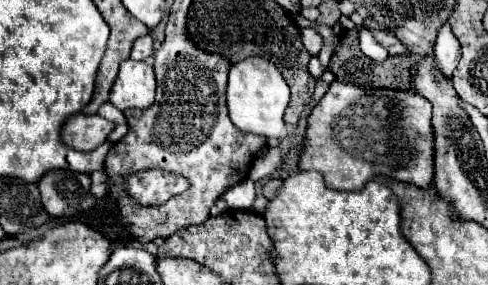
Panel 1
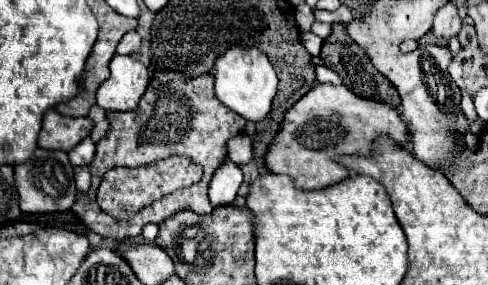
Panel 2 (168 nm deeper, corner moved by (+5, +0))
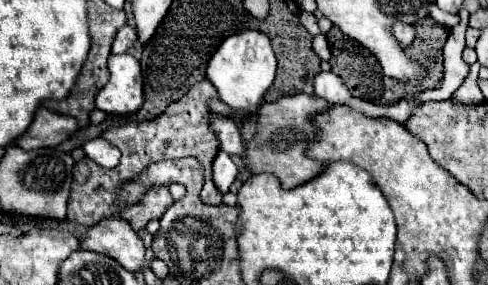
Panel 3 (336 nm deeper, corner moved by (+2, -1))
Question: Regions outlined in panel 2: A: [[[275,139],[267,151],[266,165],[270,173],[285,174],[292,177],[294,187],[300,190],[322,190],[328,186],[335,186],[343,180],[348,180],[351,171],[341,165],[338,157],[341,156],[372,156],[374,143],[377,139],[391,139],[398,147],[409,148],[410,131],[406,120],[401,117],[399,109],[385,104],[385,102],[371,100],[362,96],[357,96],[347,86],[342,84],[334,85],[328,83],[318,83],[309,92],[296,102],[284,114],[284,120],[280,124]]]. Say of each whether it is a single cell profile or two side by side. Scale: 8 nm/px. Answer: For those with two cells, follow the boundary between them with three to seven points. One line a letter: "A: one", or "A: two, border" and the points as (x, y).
A: one

